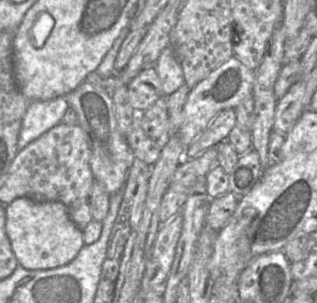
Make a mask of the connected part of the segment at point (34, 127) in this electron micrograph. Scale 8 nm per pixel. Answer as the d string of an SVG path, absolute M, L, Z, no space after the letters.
M64 97L46 101L32 100L22 119L17 153L43 133L61 123L68 107Z

